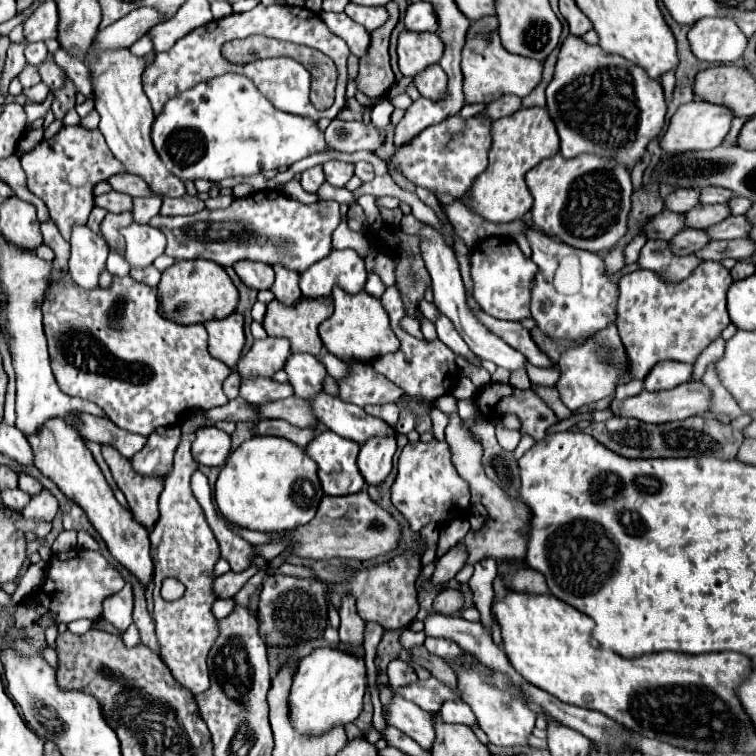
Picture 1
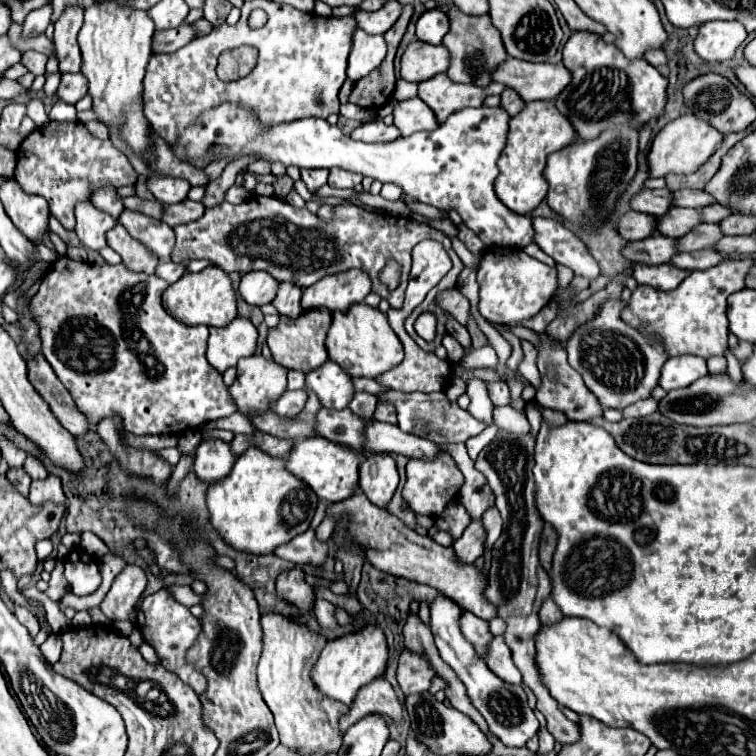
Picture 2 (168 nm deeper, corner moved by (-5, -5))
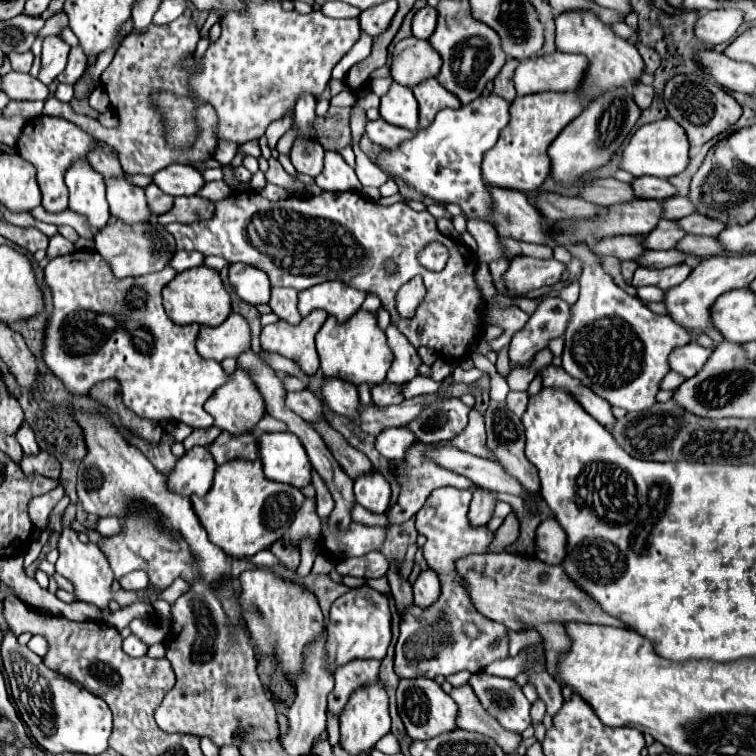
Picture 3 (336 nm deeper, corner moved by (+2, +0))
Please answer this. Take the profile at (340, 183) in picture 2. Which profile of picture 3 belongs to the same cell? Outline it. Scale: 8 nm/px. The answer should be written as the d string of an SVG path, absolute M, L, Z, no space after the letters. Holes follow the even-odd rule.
M326 151L324 171L316 177L316 185L324 191L362 191L354 169L336 151Z

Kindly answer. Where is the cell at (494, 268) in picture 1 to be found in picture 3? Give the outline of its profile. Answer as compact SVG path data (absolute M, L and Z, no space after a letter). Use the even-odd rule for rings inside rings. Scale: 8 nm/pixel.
M514 257L502 275L502 283L510 297L522 297L540 287L548 287L560 281L564 265L556 259L534 259L534 257Z

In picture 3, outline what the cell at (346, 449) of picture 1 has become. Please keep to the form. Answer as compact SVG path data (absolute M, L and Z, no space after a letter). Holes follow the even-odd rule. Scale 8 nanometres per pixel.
M264 433L258 439L258 449L264 475L268 479L288 483L298 489L312 483L312 463L294 433Z

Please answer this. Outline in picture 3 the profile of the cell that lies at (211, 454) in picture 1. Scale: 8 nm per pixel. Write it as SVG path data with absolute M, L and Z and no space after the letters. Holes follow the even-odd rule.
M194 447L186 451L174 471L168 475L168 487L182 495L206 495L214 481L216 463L212 461L212 455L208 455L208 449Z

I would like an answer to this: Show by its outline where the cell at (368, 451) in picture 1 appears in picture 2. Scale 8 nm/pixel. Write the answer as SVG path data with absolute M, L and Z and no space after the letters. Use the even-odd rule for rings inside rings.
M373 454L359 464L359 488L375 506L387 508L397 484L399 474L391 456Z

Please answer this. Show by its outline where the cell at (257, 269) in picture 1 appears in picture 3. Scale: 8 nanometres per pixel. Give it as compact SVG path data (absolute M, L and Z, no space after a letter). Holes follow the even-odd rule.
M244 263L230 265L230 285L238 293L238 297L250 305L266 303L272 289L270 279L264 271Z

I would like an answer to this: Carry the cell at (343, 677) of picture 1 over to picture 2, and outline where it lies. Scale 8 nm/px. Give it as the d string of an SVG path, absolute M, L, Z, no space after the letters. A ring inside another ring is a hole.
M367 624L359 632L345 634L341 638L327 642L313 668L313 680L325 696L331 696L349 706L361 686L373 682L377 676L385 672L387 654L389 654L389 646L383 630L377 624Z

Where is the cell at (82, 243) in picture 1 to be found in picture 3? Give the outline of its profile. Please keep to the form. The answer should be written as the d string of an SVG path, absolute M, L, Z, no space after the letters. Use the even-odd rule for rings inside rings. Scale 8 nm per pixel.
M86 159L76 161L66 173L66 185L70 189L70 209L84 215L92 227L102 229L110 221L102 175Z

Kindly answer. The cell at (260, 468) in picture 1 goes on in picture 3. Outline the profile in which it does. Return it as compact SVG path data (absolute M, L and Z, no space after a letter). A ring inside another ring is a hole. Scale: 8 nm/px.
M236 459L216 469L214 485L204 497L192 495L190 499L202 527L208 533L208 539L214 545L232 557L252 557L258 551L268 549L274 541L282 539L306 497L292 485L266 479L260 459Z

